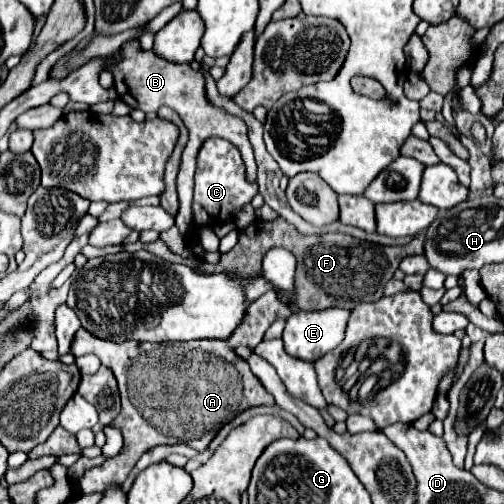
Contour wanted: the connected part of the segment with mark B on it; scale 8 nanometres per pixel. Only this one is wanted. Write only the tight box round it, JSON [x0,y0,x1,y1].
[105,40,257,236]

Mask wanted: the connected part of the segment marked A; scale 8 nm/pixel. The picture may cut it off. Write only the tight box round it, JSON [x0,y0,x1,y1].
[71,328,275,494]

